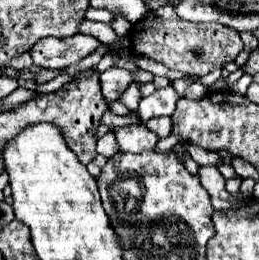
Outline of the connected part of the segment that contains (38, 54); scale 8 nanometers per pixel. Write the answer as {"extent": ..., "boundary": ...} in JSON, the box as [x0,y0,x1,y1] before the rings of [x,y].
{"extent":[30,34,100,70],"boundary":[[[74,34],[68,38],[46,38],[30,48],[30,56],[36,66],[48,70],[62,70],[78,64],[84,56],[94,52],[100,42],[94,36]]]}

